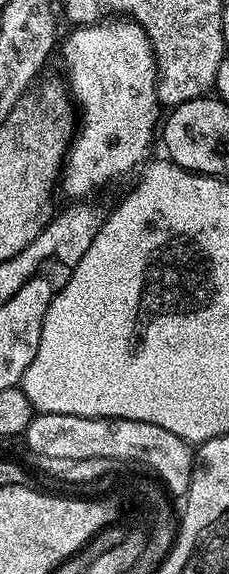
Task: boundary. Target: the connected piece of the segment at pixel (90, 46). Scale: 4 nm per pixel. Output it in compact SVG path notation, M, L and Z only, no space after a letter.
M107 19L105 21L98 21L95 25L79 25L71 28L69 31L71 33L67 35L66 42L63 45L61 42L60 53L62 49L62 61L66 64L66 77L70 80L70 85L68 83L68 93L76 106L77 112L80 114L80 124L77 126L74 134L74 140L70 142L70 151L67 153L62 166L60 189L61 192L63 189L68 196L74 197L70 199L90 199L93 198L90 197L93 193L100 192L105 185L112 184L117 177L122 177L125 173L132 172L134 168L137 170L139 167L147 164L148 158L151 156L151 154L149 155L150 144L156 141L156 130L160 125L160 117L158 121L158 109L160 110L160 102L158 100L158 68L154 62L154 52L150 47L150 40L145 31L132 20Z

